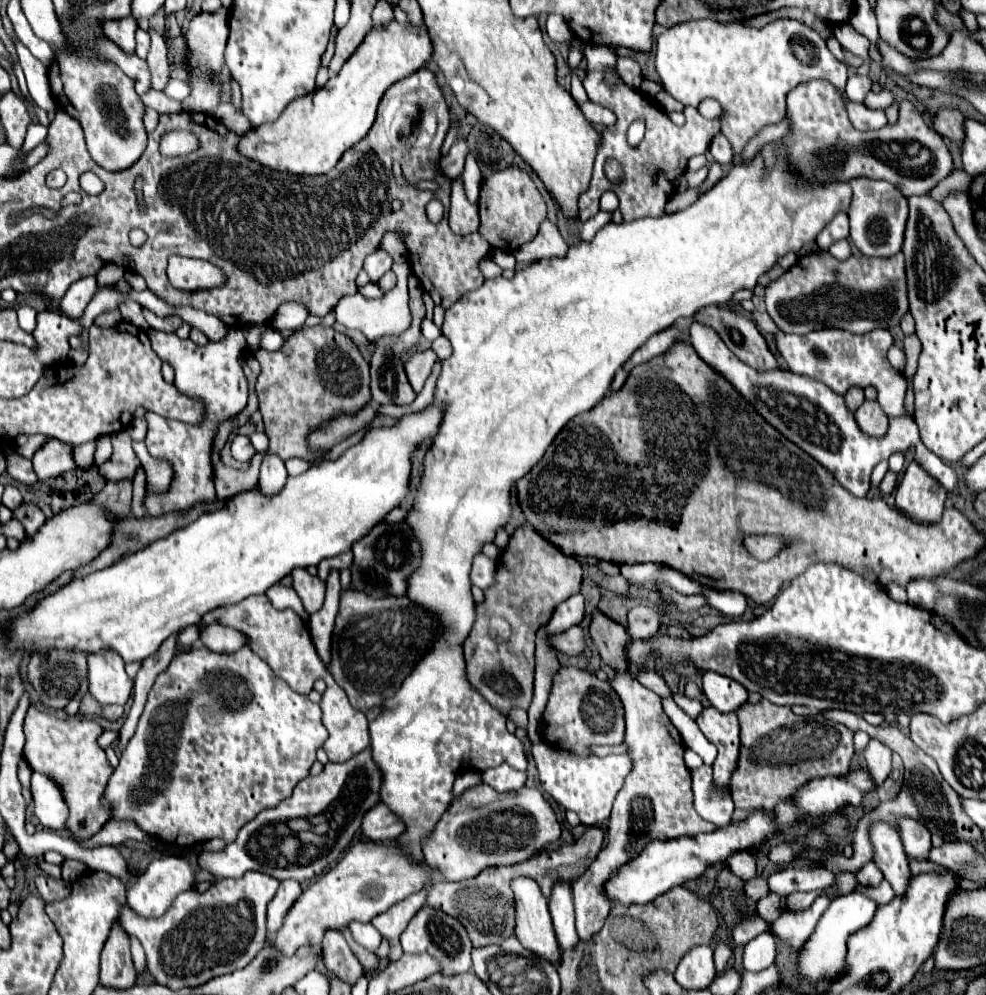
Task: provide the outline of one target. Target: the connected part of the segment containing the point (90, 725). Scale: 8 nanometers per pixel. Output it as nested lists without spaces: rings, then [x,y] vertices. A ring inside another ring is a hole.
[[[31,704],[25,716],[23,732],[25,732],[25,746],[23,746],[25,762],[35,772],[51,776],[51,780],[55,780],[55,784],[63,792],[63,798],[69,808],[65,830],[77,842],[97,834],[103,828],[103,824],[111,818],[109,806],[103,800],[103,796],[107,780],[113,774],[113,766],[109,764],[103,748],[97,744],[97,738],[103,734],[103,726],[97,720],[87,720],[77,716],[59,720],[57,716],[41,712],[37,710],[35,704]]]

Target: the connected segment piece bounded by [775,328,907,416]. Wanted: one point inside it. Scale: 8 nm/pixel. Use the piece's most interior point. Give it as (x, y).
(841, 360)

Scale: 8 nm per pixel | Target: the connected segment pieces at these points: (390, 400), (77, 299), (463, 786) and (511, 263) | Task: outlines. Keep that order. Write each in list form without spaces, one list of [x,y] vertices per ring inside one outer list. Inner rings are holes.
[[[415,284],[413,288],[413,298],[411,298],[411,314],[413,314],[413,324],[407,332],[403,332],[401,336],[393,336],[393,338],[381,338],[377,342],[377,348],[375,348],[375,354],[371,358],[371,394],[373,394],[373,400],[379,402],[381,406],[385,404],[397,404],[397,406],[405,406],[405,404],[411,404],[415,400],[415,392],[411,388],[411,384],[407,382],[407,376],[405,376],[405,370],[403,370],[403,362],[399,360],[401,354],[411,348],[419,336],[421,336],[421,320],[425,318],[425,306],[421,302],[421,286]]]
[[[87,276],[87,278],[81,278],[79,282],[71,284],[67,294],[63,296],[61,300],[61,310],[71,318],[71,320],[77,320],[81,318],[85,306],[91,302],[93,294],[97,292],[97,280],[95,276]]]
[[[473,770],[459,774],[457,780],[455,780],[455,784],[453,784],[453,796],[465,792],[467,788],[471,788],[475,784],[479,784],[479,780],[481,780],[481,774],[479,772],[473,772]]]
[[[491,250],[491,260],[495,264],[499,264],[503,270],[505,268],[515,268],[515,256],[511,252],[503,252],[503,250]]]

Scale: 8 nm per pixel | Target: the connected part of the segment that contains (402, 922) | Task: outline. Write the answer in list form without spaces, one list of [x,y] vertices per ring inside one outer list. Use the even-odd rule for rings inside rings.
[[[427,892],[413,894],[399,904],[391,906],[387,912],[375,916],[371,924],[381,932],[381,936],[389,942],[389,962],[397,962],[403,956],[403,950],[399,946],[399,936],[407,928],[407,922],[417,914],[417,910],[425,904]]]

